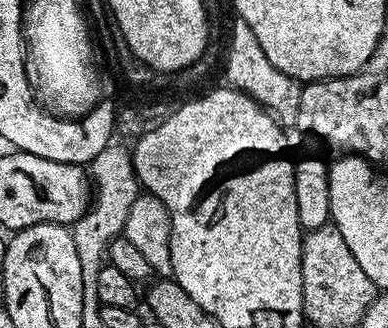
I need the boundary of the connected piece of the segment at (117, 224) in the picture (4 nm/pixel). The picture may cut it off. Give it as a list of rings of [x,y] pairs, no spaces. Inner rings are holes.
[[[110,142],[103,150],[99,150],[99,154],[91,162],[91,184],[95,195],[89,211],[71,228],[75,238],[75,250],[79,250],[79,266],[83,266],[83,280],[89,280],[89,288],[93,288],[101,265],[106,263],[110,242],[124,233],[129,211],[139,195],[132,151],[117,143]]]

